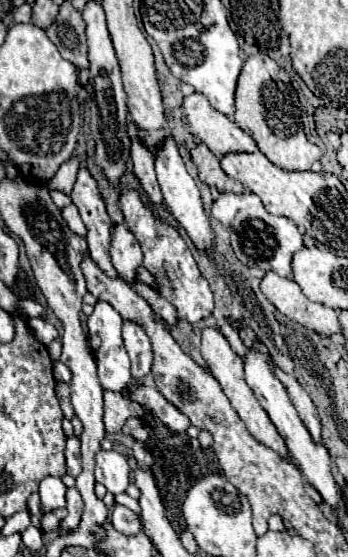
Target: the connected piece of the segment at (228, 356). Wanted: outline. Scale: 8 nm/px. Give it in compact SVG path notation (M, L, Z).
M215 327L203 329L201 355L203 355L203 359L207 361L211 375L213 375L213 377L219 381L219 385L223 387L227 399L231 401L231 407L237 411L237 415L239 415L239 417L243 419L243 423L247 425L249 433L251 433L259 443L263 443L265 447L273 449L277 455L281 455L285 461L293 463L293 459L291 459L291 455L289 455L289 451L287 451L287 447L285 447L283 437L277 433L277 429L275 429L275 425L271 423L271 419L267 419L267 413L259 407L257 399L251 395L251 389L247 387L247 383L245 383L245 379L243 379L243 361L241 361L241 357L229 347L227 339L219 333L219 329L215 329Z

